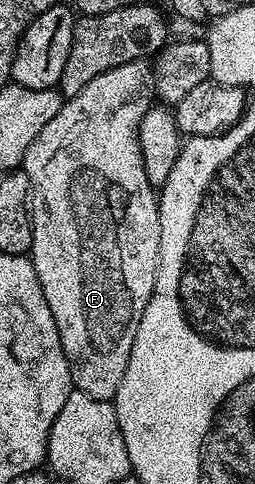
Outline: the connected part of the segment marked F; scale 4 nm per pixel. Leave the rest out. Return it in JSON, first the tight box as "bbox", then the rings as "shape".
{"bbox":[21,59,161,401],"shape":[[[146,59],[125,62],[121,66],[113,66],[113,70],[105,70],[105,74],[97,74],[85,90],[76,96],[64,99],[61,110],[45,122],[41,134],[33,138],[29,150],[25,150],[21,171],[29,178],[31,194],[31,265],[37,270],[37,282],[41,282],[41,290],[45,294],[45,302],[49,302],[49,310],[53,314],[53,322],[57,322],[57,334],[61,338],[61,346],[65,350],[65,358],[69,362],[72,385],[78,391],[89,394],[89,398],[114,401],[117,386],[121,386],[121,377],[125,374],[125,366],[129,366],[129,350],[133,350],[133,338],[137,338],[137,326],[141,326],[141,314],[145,314],[145,306],[149,306],[149,298],[153,294],[153,286],[159,269],[159,251],[161,250],[161,218],[159,217],[159,197],[154,185],[145,174],[145,166],[139,149],[139,127],[144,114],[153,107],[153,68]]]}

